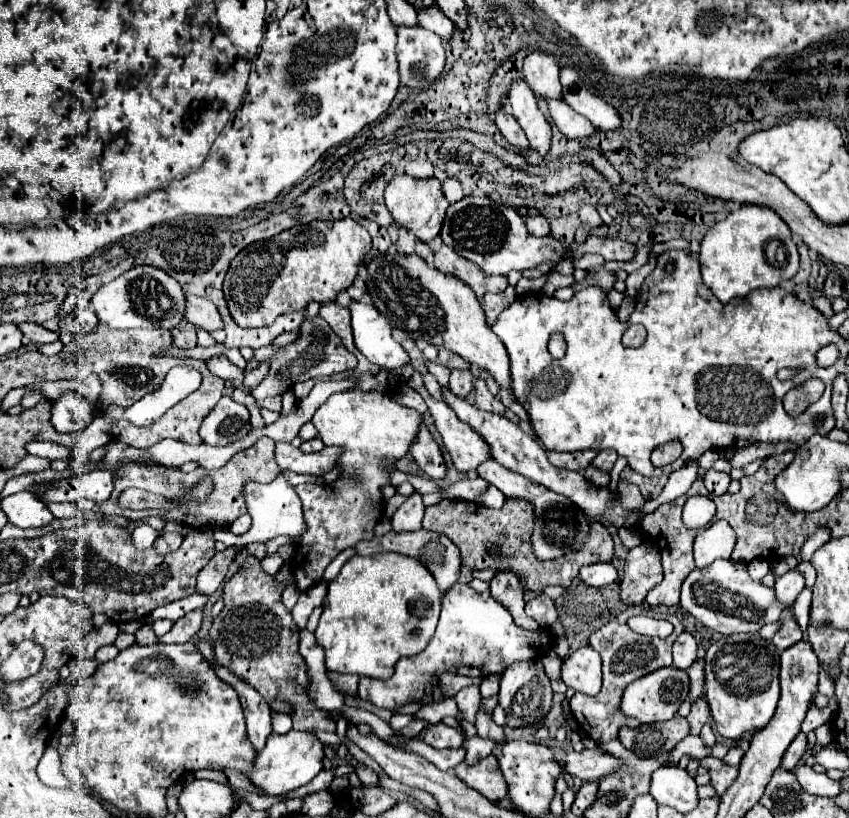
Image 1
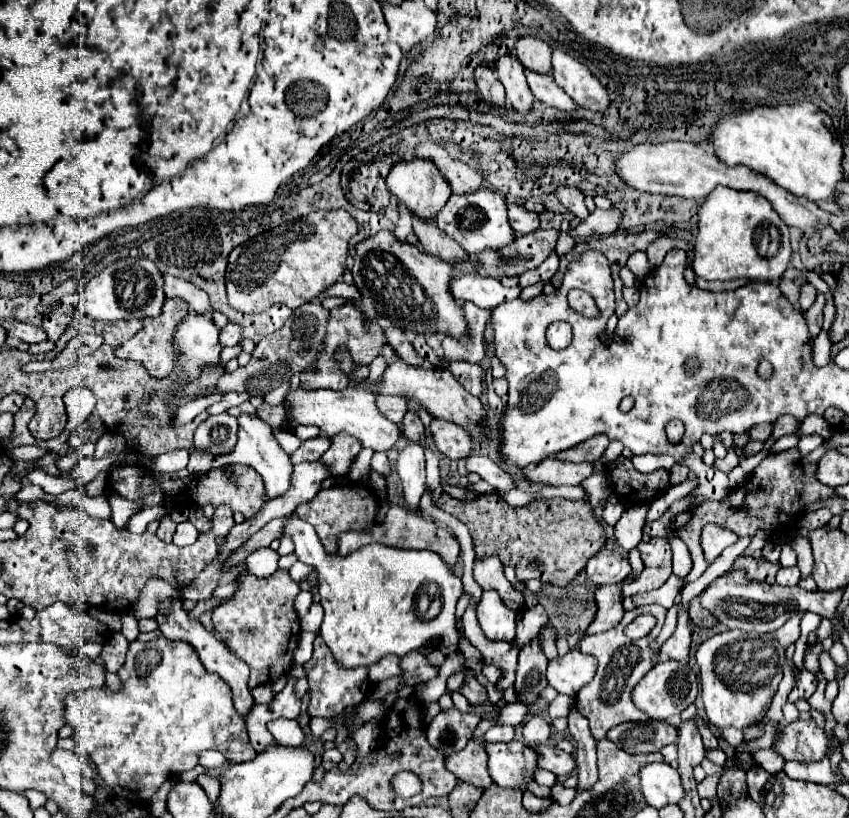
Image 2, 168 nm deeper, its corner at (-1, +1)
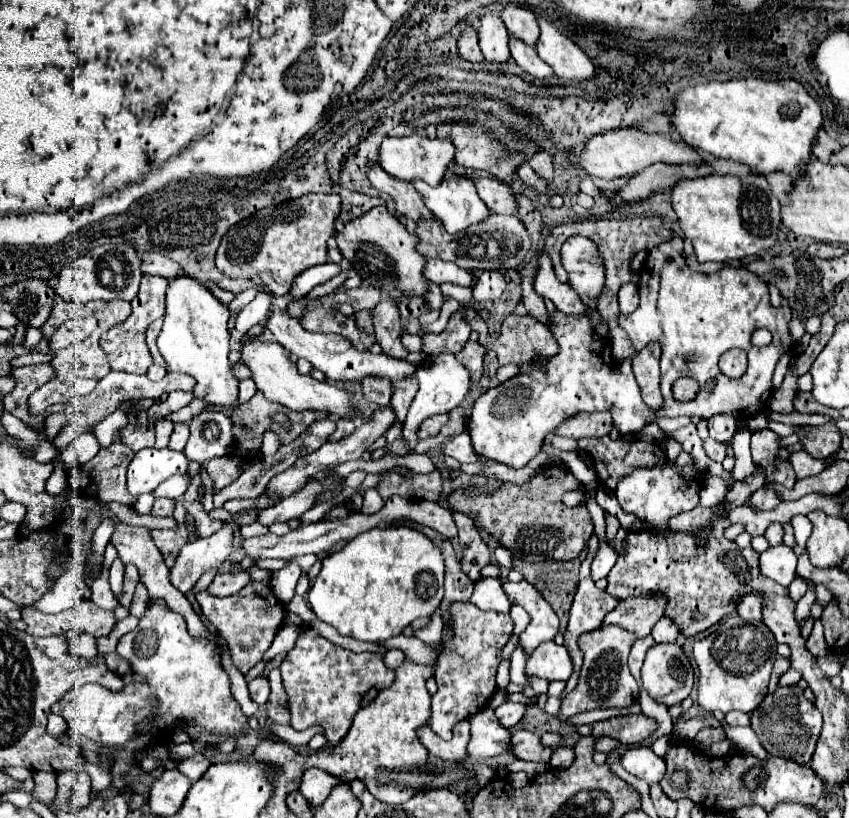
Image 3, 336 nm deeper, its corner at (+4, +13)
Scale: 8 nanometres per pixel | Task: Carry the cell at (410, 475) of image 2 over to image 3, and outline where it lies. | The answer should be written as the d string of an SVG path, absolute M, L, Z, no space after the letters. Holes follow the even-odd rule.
M435 353L429 355L419 367L417 367L417 379L419 379L419 391L409 407L407 419L405 419L405 427L401 437L405 441L409 441L409 445L417 443L417 429L421 425L423 419L427 419L429 415L437 415L437 413L449 413L451 409L459 407L461 401L465 399L465 395L469 393L469 371L465 369L465 365L461 365L453 353Z

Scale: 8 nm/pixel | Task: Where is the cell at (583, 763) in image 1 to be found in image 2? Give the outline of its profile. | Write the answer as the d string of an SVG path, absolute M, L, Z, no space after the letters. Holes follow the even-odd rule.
M538 745L538 767L540 769L546 769L546 771L552 771L556 777L568 777L574 773L576 769L576 759L568 753L564 753L562 749L558 747L552 747L552 745Z

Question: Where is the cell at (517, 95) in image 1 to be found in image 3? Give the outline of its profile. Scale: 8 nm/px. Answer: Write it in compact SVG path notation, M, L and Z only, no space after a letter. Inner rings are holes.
M493 13L481 15L477 35L479 35L479 47L487 61L505 63L511 59L509 45L507 45L509 33L497 15L493 15Z

